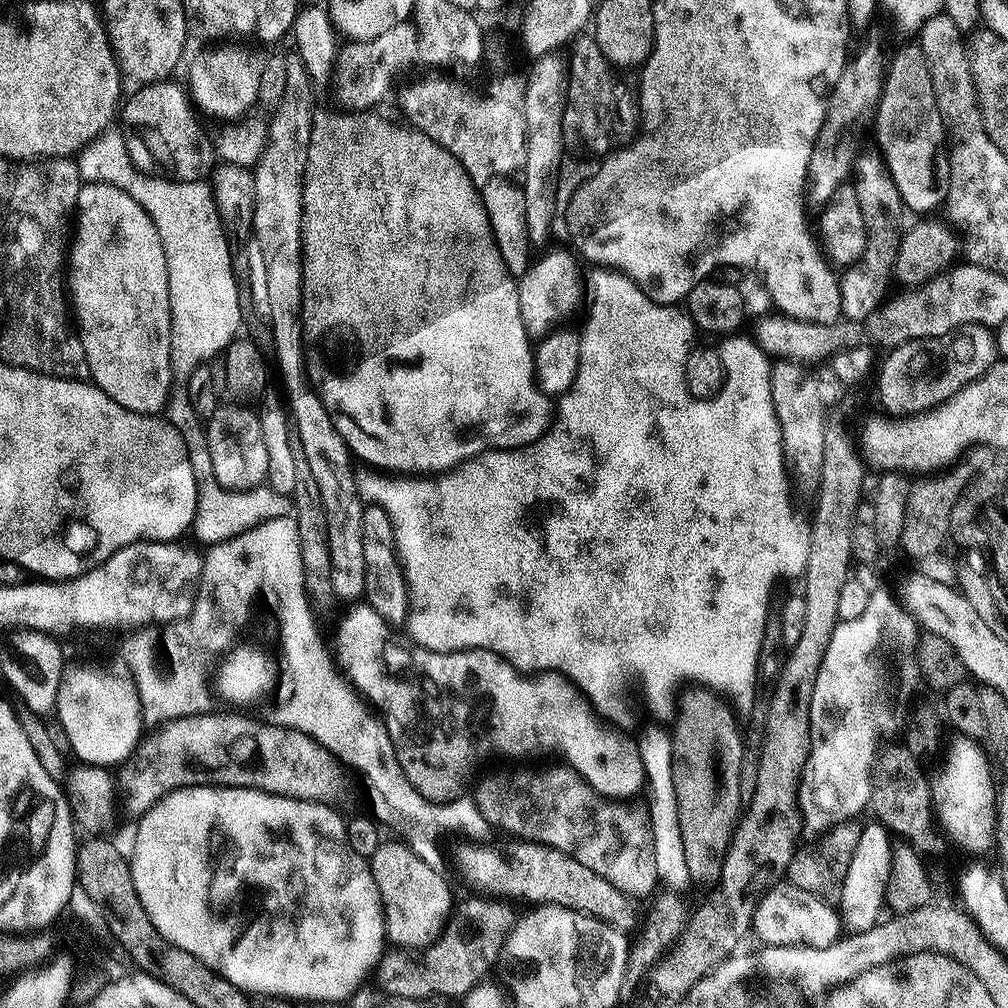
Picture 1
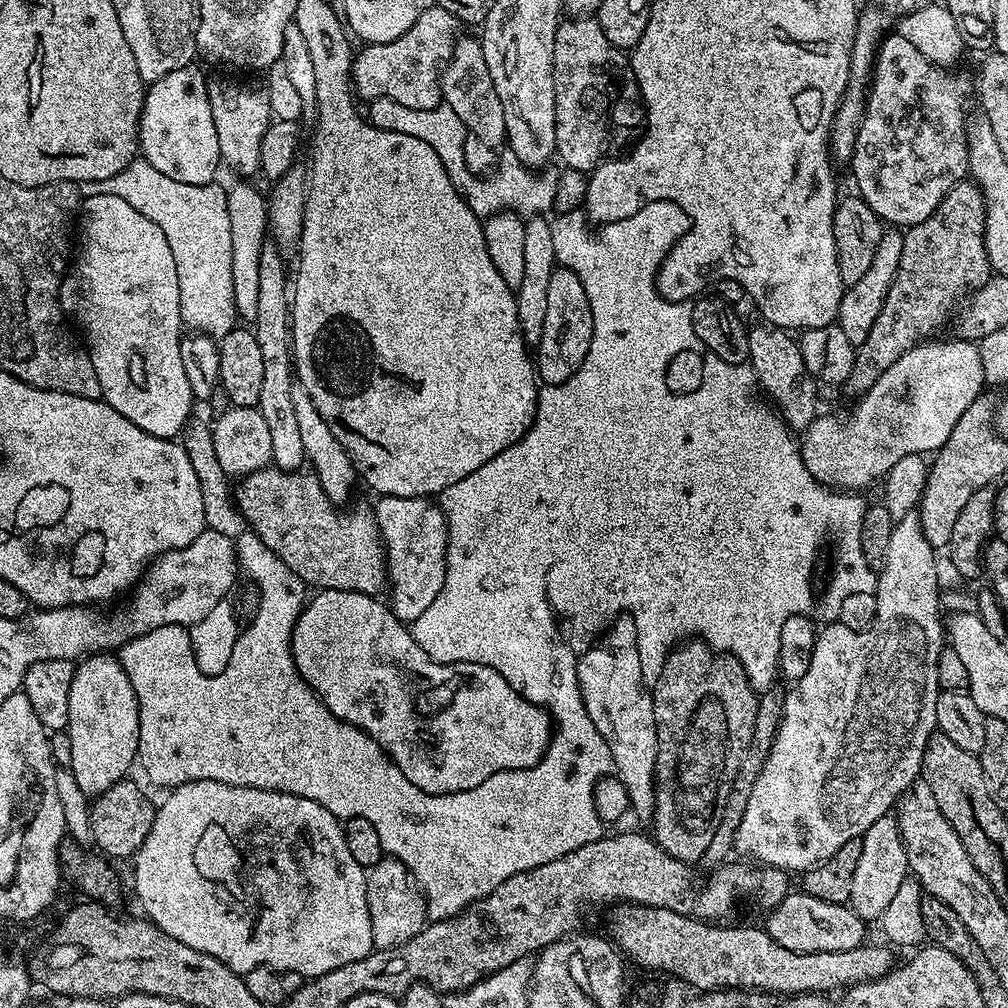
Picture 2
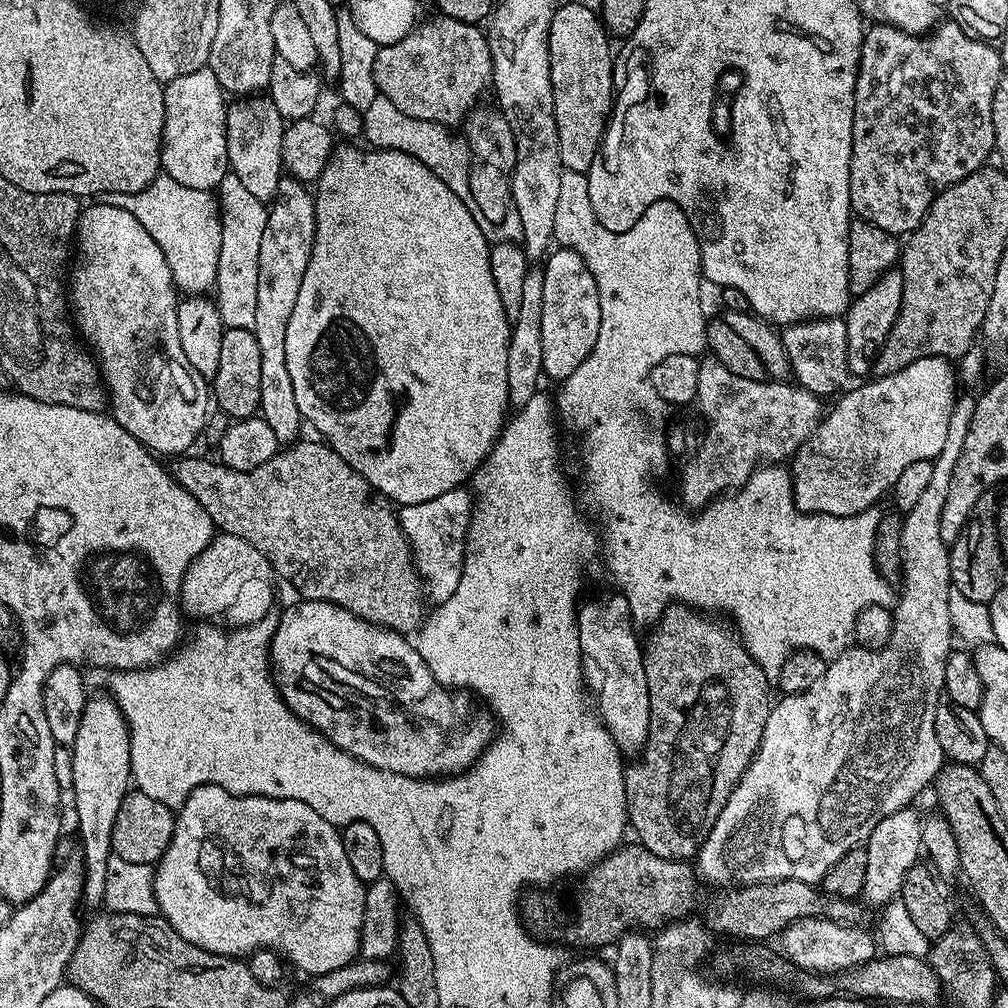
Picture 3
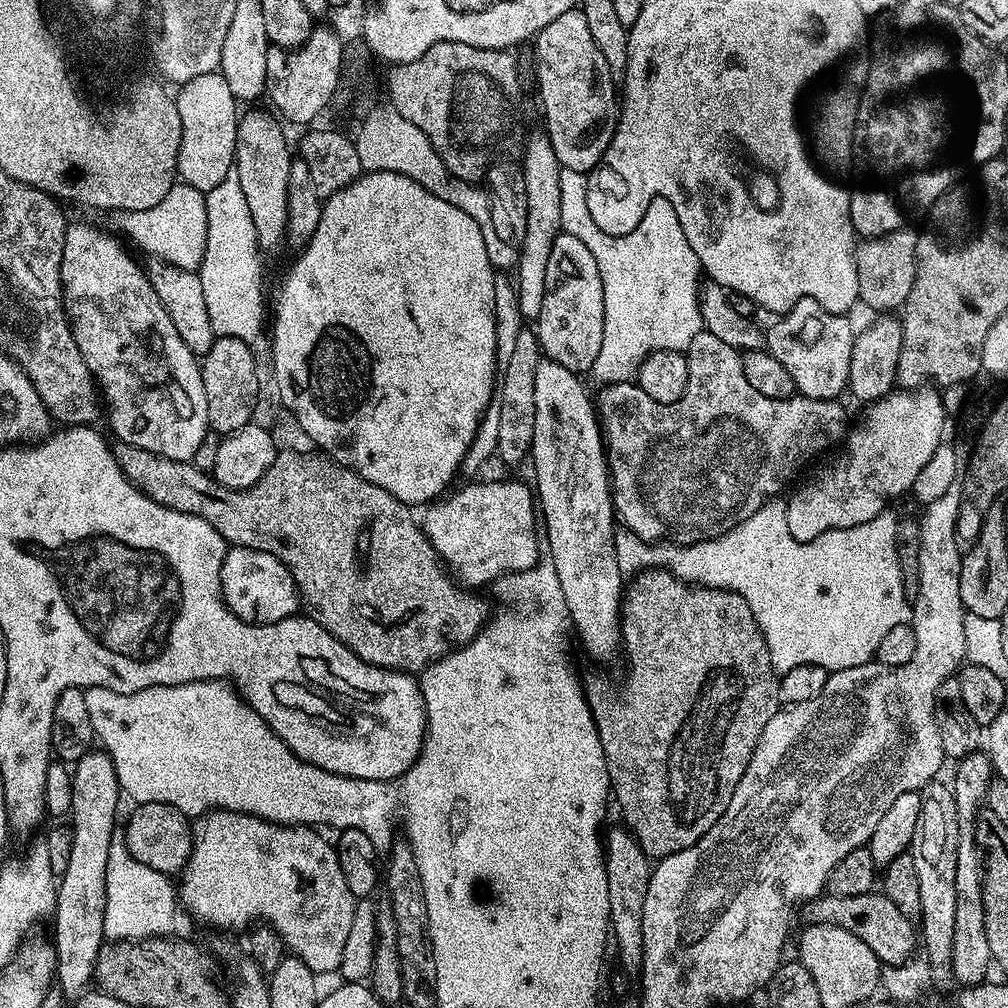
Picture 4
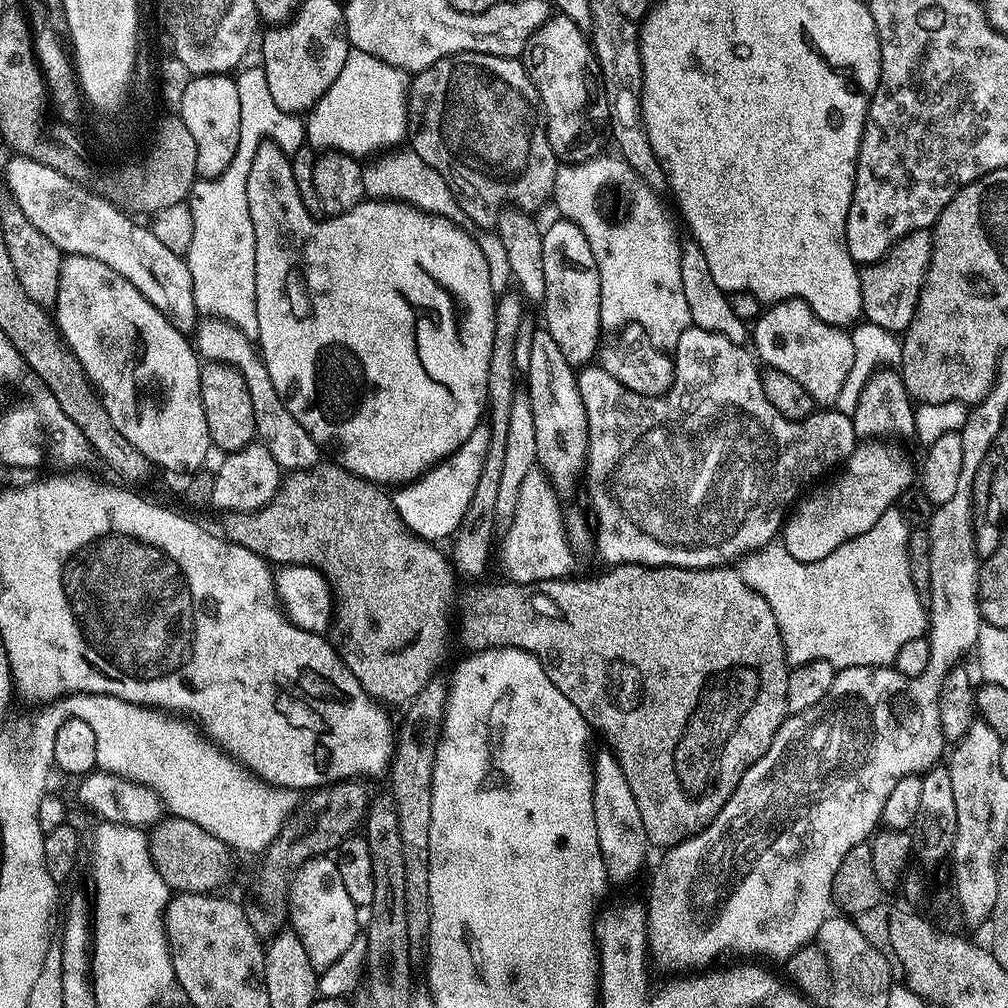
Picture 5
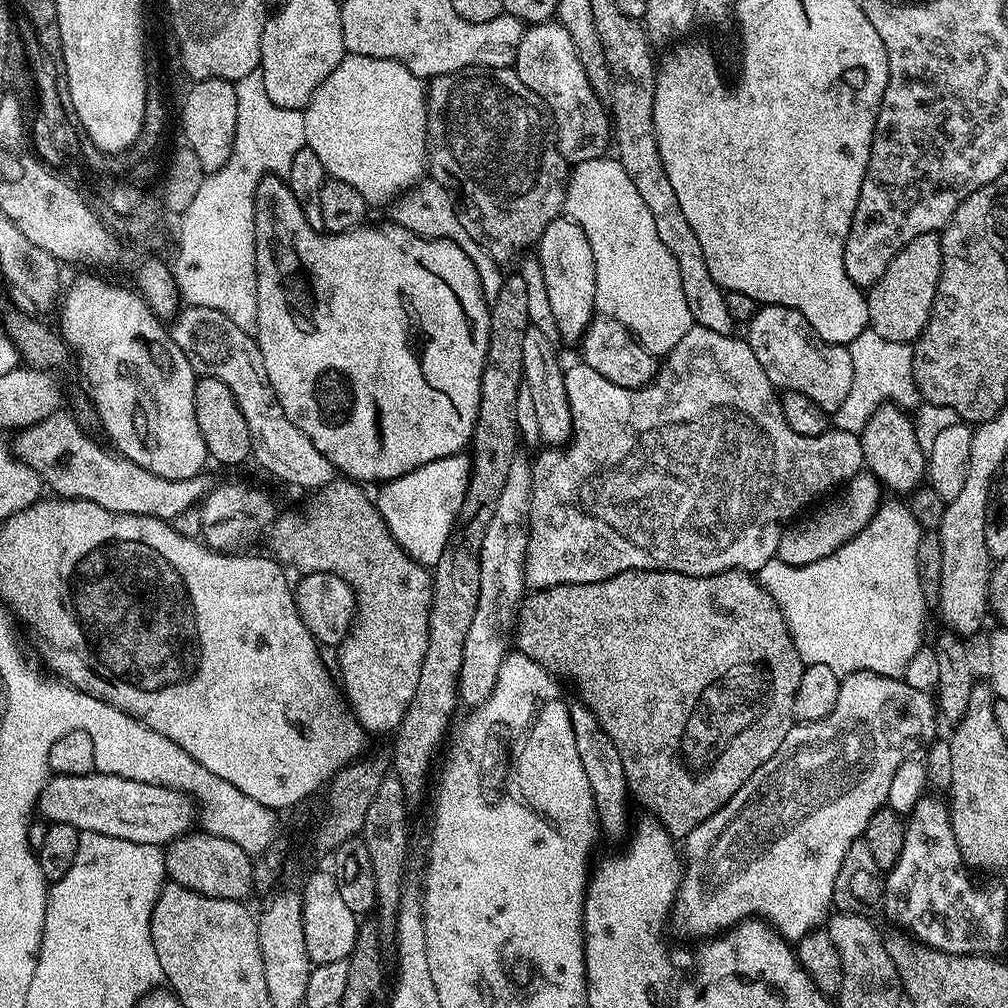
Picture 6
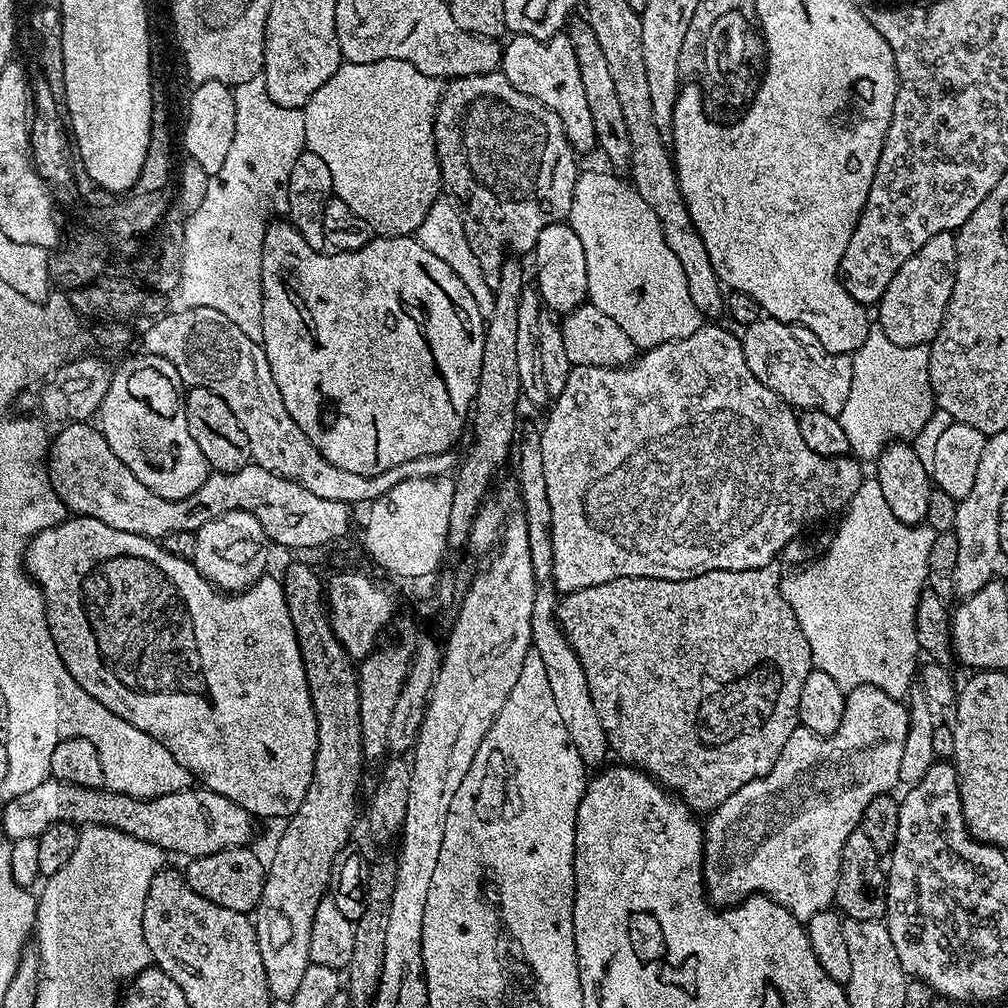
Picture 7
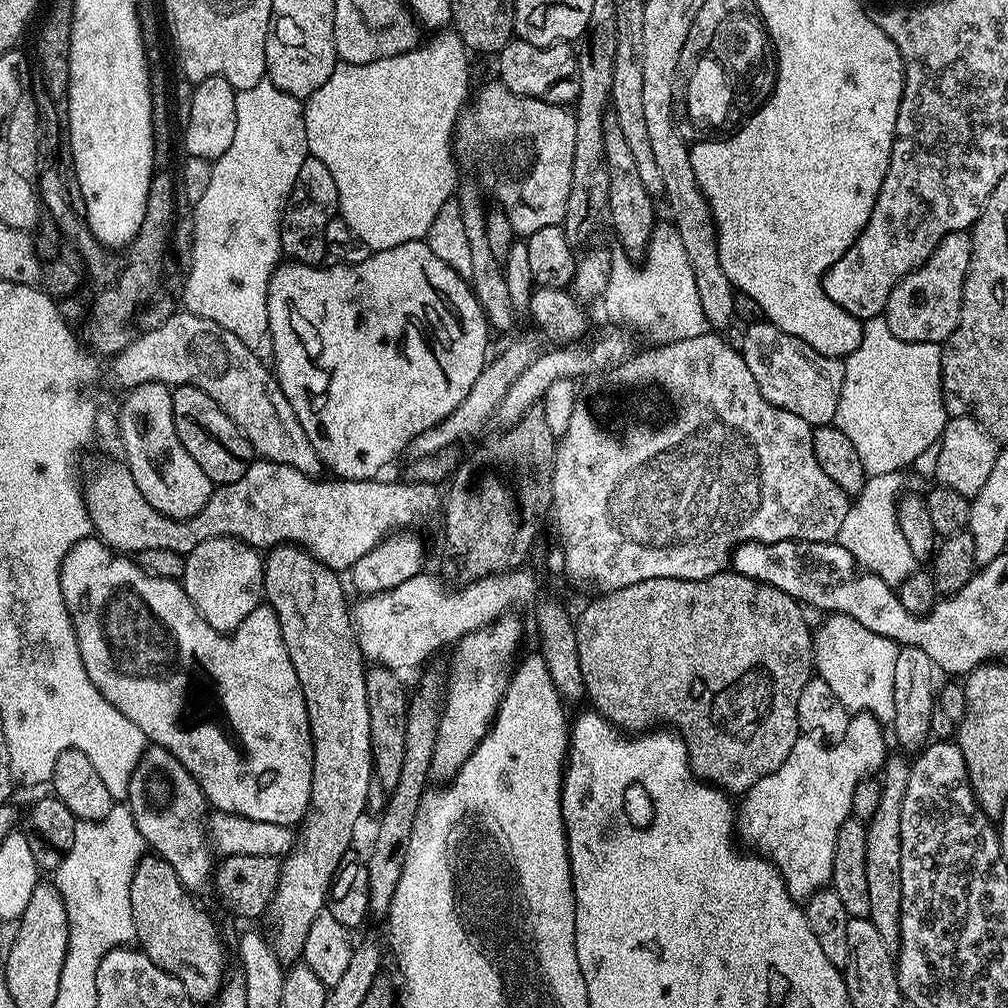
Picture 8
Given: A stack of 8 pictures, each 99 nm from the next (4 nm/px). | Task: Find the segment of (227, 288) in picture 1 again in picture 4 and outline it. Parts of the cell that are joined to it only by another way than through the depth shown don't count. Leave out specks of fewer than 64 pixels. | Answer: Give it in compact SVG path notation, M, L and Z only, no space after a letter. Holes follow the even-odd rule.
M177 182L172 185L170 194L166 194L166 198L158 202L158 206L150 206L150 210L117 212L111 217L112 224L121 228L142 251L149 252L149 257L165 260L167 264L173 264L182 270L196 272L206 254L208 237L204 198L205 193L194 190L194 186Z

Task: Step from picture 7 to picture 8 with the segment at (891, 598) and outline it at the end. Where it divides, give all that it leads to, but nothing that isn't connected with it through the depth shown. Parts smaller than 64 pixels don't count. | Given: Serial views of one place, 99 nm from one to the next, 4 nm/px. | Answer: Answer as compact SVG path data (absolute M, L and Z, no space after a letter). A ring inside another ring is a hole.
M904 472L868 476L862 490L848 505L848 513L846 518L842 518L838 537L838 542L843 548L850 550L863 571L873 572L893 586L898 586L918 568L914 554L910 554L910 546L906 546L906 538L902 538L896 517L896 505L905 491L904 478ZM832 614L825 620L828 621L826 621L820 629L817 627L814 632L814 668L818 676L834 690L839 701L842 702L842 706L848 709L849 713L869 712L871 716L881 722L892 721L894 718L894 662L898 662L898 654L900 653L901 645L894 643L890 638L882 638L882 634L874 634L874 630L866 630L866 626L862 626L862 622L858 622L849 616Z

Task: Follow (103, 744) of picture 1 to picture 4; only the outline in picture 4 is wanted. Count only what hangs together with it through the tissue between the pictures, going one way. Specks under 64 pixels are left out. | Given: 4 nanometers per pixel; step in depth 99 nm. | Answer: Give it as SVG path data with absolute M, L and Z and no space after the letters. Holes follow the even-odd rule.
M90 750L81 760L76 761L71 769L72 773L72 789L74 790L74 802L72 803L72 811L70 813L70 827L72 829L72 837L74 838L74 850L70 850L70 862L66 865L66 874L59 877L58 887L56 889L56 911L54 913L54 921L56 920L56 940L54 939L54 947L56 950L56 979L55 983L60 984L60 988L66 995L71 998L79 998L89 991L90 985L93 983L96 974L96 960L100 957L100 949L105 947L106 937L104 935L104 923L106 922L106 862L110 846L114 843L115 834L118 832L118 824L116 828L116 811L120 808L120 800L122 801L122 793L120 791L120 783L118 782L118 774L114 770L114 762L108 757L107 752L103 750Z

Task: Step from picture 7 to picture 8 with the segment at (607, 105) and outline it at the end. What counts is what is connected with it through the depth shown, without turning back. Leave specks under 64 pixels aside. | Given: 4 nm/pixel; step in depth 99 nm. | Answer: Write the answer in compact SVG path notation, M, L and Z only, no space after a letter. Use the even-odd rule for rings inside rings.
M608 114L602 126L603 145L605 147L605 166L609 175L609 200L607 219L612 219L612 228L620 242L619 251L629 258L643 257L652 243L652 232L656 229L658 217L652 209L654 198L646 190L641 176L638 175L638 162L634 162L634 153L618 127L616 117Z

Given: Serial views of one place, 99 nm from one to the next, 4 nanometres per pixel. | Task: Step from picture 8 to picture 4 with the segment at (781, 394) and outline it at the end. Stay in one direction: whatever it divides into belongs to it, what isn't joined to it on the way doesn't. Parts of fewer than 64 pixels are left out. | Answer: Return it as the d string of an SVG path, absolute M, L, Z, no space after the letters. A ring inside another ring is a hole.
M814 298L794 302L788 312L777 315L772 329L767 329L766 351L794 378L799 395L819 400L834 400L845 395L850 374L850 354L854 350L856 332L847 315L828 312Z

